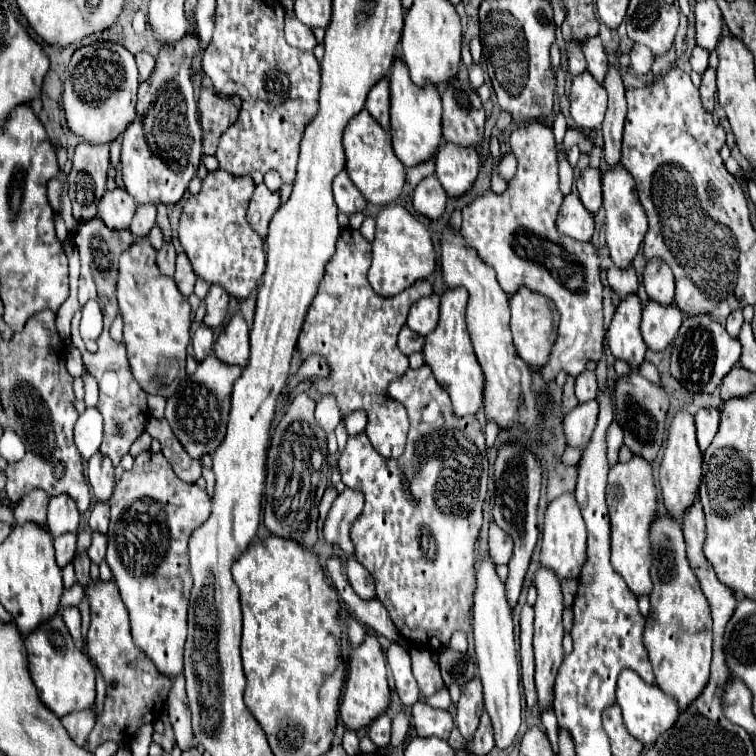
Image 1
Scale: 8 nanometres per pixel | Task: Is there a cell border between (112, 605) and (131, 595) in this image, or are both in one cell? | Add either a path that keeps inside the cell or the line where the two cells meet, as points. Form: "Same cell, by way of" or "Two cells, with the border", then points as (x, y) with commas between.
Two cells, with the border (113, 580), (118, 584), (122, 601), (130, 614), (134, 643), (154, 662), (154, 665), (157, 665), (159, 671)

